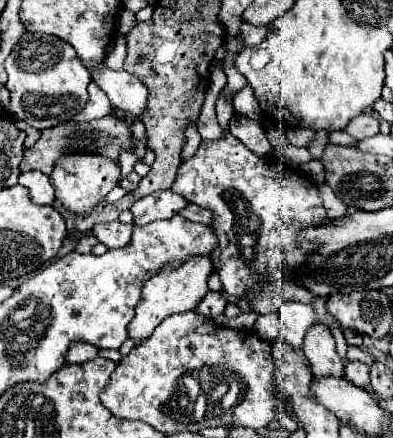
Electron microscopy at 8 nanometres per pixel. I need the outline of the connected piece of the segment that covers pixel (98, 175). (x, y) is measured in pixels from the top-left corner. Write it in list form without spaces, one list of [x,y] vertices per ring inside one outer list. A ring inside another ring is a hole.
[[[71,154],[63,156],[63,160],[53,168],[51,182],[55,186],[55,198],[75,216],[87,216],[95,210],[95,206],[113,190],[119,182],[119,164],[107,160],[103,156],[87,156],[87,154]]]

